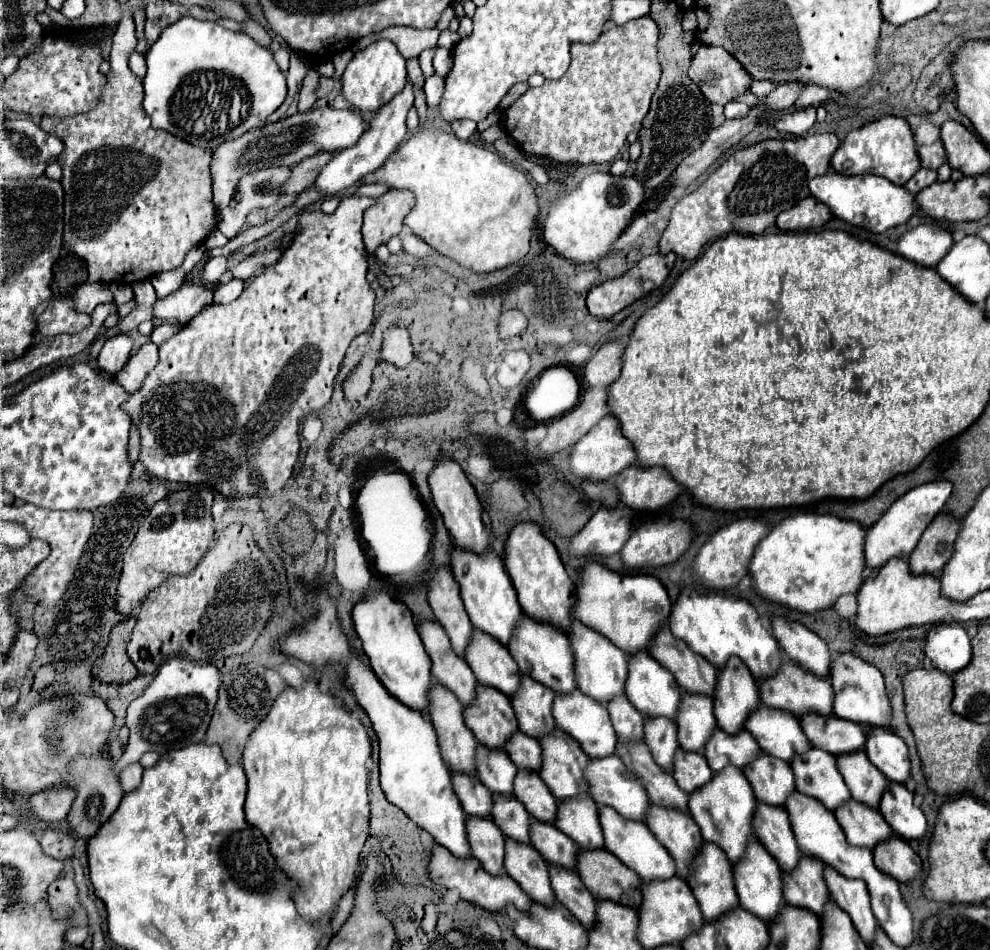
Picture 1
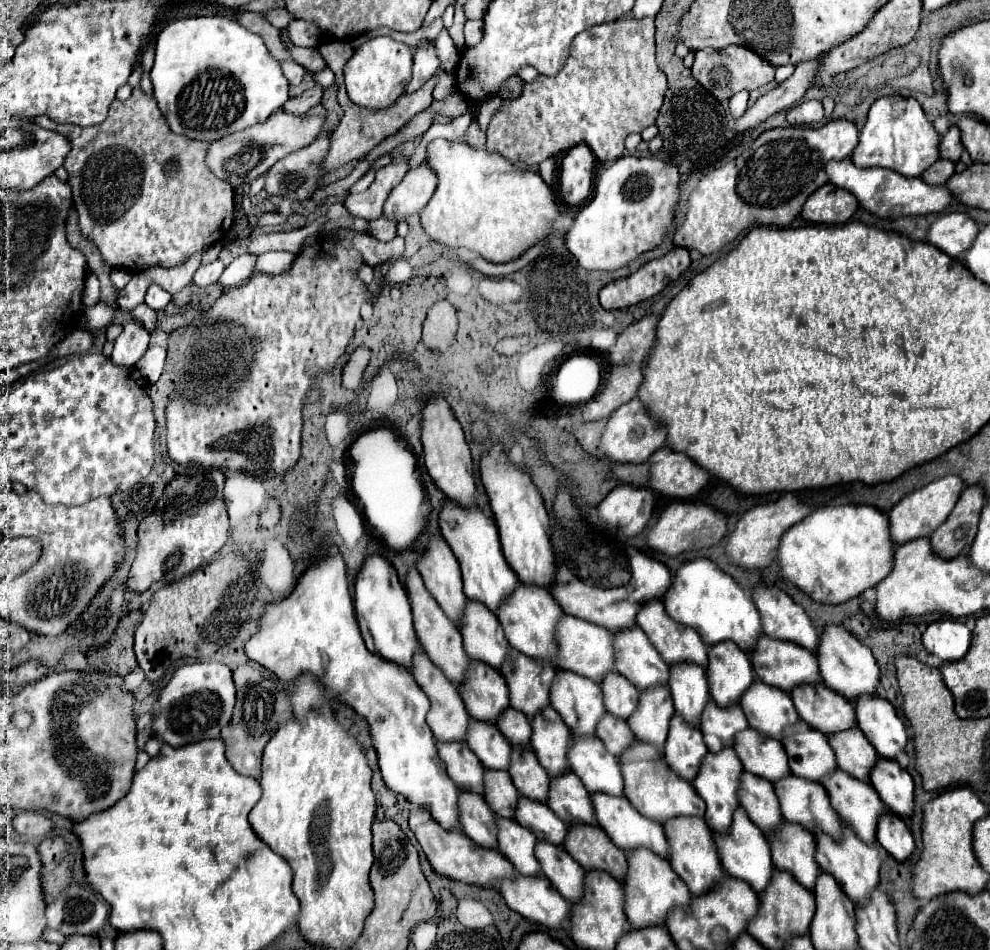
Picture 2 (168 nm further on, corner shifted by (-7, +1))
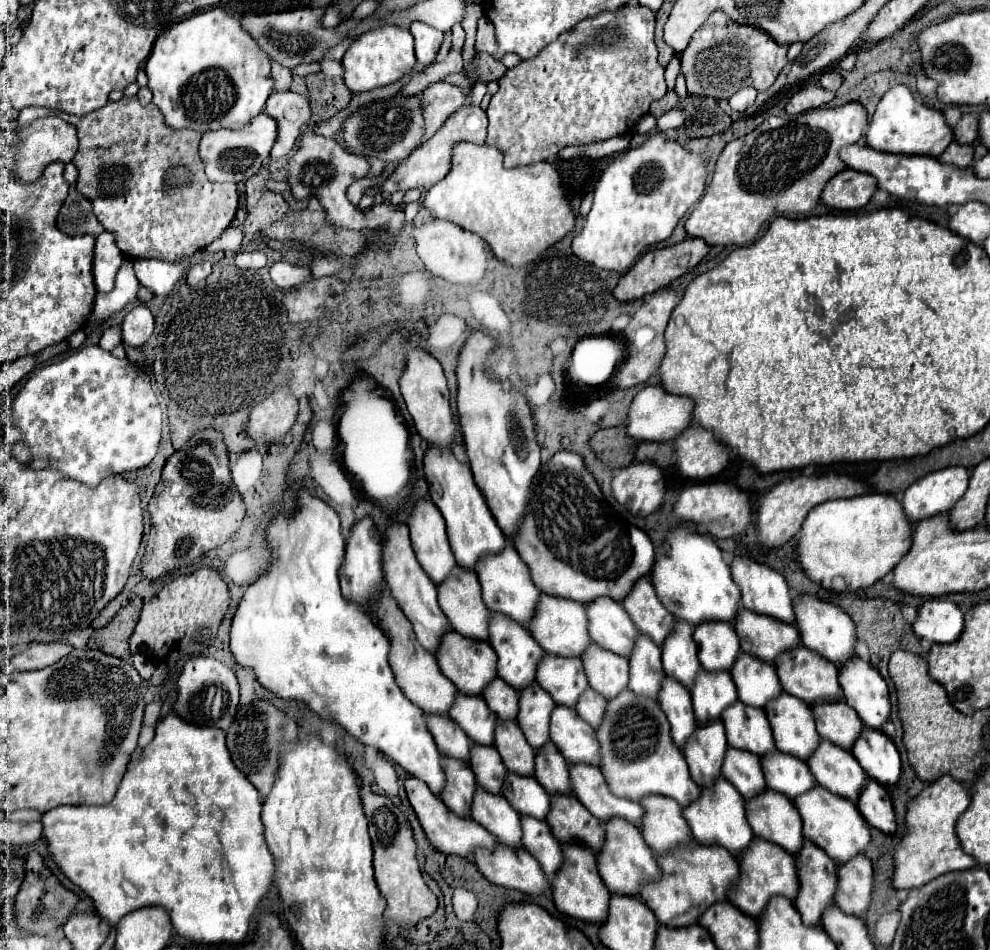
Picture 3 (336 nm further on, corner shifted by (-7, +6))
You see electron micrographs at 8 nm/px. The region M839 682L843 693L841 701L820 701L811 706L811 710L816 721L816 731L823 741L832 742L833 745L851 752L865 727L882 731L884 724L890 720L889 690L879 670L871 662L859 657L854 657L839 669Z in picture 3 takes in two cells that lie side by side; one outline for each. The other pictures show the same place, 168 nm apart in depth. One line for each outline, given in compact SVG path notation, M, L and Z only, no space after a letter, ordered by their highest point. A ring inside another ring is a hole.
M854 657L839 669L843 699L854 709L864 727L882 731L890 720L888 686L879 670L869 661Z
M845 699L838 702L817 702L811 706L816 731L823 741L851 752L864 730L864 723L856 711L847 706Z

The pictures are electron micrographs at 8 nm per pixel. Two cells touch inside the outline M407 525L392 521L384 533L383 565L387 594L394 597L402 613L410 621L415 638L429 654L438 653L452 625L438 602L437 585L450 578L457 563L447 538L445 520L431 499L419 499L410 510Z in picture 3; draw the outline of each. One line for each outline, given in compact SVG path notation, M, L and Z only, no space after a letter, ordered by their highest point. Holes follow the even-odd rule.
M419 499L410 510L411 514L407 525L409 526L409 538L411 546L414 549L415 556L418 559L422 570L426 572L428 578L434 584L440 585L450 578L457 563L455 556L450 548L449 540L447 538L447 528L445 520L437 506L431 502L431 499Z
M392 521L384 533L383 565L386 573L387 594L394 597L402 613L410 621L415 638L429 654L438 653L446 634L452 633L452 625L438 602L437 584L422 570L409 538L409 526Z

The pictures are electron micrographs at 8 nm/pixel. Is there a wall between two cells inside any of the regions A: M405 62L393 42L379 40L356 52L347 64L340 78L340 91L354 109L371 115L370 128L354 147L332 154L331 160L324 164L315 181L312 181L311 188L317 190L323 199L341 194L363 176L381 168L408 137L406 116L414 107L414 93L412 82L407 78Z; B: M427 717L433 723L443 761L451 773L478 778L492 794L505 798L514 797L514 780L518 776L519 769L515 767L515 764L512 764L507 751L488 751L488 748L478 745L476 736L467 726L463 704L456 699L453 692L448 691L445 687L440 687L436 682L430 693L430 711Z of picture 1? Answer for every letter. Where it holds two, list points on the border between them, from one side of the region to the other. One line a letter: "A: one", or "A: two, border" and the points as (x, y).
A: two, border (408, 80), (396, 95), (370, 114)
B: two, border (478, 745), (476, 755), (477, 777)

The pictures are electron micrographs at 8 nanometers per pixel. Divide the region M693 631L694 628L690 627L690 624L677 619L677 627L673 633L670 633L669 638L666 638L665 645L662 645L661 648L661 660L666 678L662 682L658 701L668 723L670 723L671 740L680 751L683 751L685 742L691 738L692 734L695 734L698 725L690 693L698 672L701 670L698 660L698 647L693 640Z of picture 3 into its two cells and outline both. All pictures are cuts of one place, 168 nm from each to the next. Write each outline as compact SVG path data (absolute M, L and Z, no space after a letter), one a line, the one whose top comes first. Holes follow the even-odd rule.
M677 619L677 627L661 648L661 660L666 676L674 678L674 681L690 692L701 670L693 631L694 628L690 627L690 624Z
M666 676L658 697L662 711L670 723L670 737L675 747L683 751L685 742L695 734L698 725L694 715L691 693L674 678Z

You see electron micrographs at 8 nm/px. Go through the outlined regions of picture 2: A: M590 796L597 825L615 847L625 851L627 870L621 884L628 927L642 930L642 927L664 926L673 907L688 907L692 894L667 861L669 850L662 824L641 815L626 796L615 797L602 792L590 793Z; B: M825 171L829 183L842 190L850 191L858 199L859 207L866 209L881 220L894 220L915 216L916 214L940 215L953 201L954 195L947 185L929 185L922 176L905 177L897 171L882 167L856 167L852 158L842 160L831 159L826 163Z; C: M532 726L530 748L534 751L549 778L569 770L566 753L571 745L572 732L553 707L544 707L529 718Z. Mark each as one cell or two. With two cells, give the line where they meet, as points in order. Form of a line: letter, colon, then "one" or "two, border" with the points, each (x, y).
A: two, border (625, 852), (637, 846), (645, 846), (666, 858)
B: one
C: one

